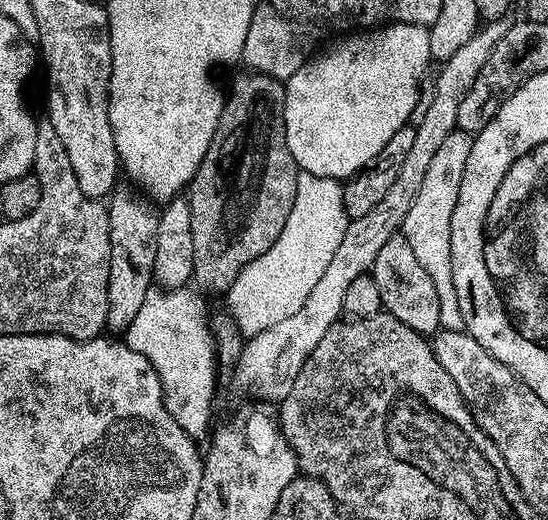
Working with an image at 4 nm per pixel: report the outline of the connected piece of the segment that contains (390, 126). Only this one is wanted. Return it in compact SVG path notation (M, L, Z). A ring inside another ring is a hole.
M391 22L351 33L335 42L338 43L331 50L323 49L291 78L285 79L284 124L288 152L292 152L292 160L296 160L301 173L349 180L359 170L367 169L384 144L388 144L388 140L392 140L392 136L396 136L396 132L415 117L419 109L418 89L422 86L426 69L432 65L430 31L425 26Z

